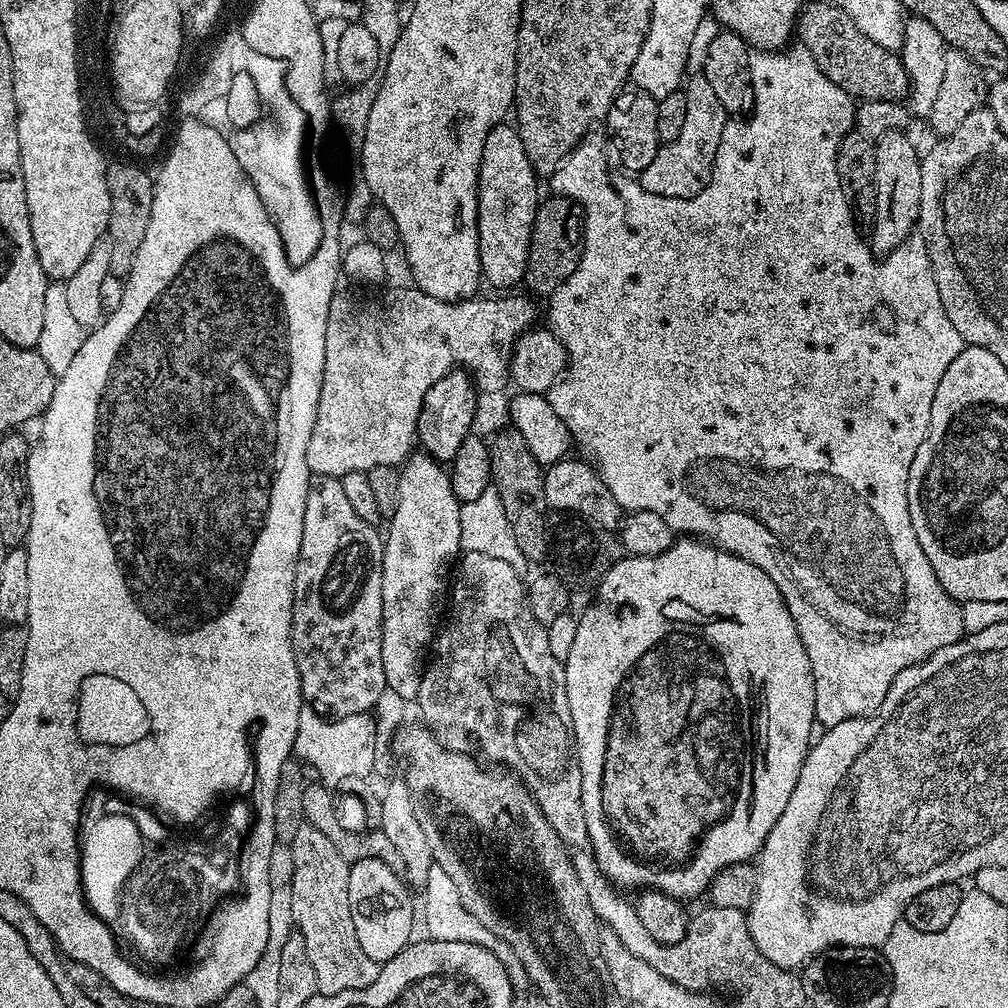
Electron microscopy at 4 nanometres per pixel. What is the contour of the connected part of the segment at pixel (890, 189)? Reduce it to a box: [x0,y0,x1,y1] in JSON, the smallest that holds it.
[870,131,922,258]

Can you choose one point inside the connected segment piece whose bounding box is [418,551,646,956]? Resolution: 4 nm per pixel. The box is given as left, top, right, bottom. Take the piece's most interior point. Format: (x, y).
(492, 669)

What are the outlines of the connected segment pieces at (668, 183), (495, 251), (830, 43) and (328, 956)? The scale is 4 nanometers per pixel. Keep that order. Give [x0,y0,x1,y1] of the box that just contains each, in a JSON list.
[[638,74,730,200],[476,122,538,290],[798,3,910,101],[290,822,381,996]]

